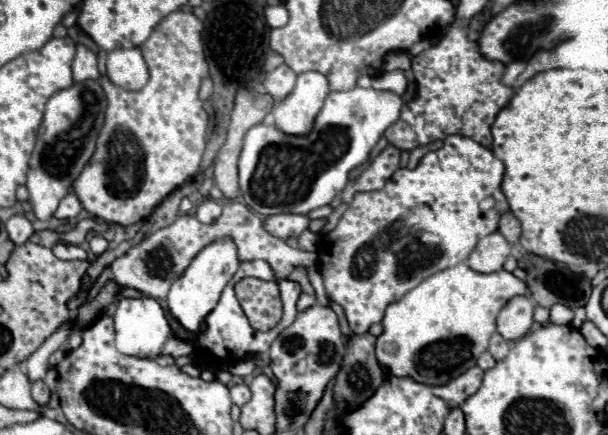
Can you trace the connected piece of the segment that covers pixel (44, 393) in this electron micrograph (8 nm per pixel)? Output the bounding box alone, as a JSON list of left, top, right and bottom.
[32,381,50,405]

